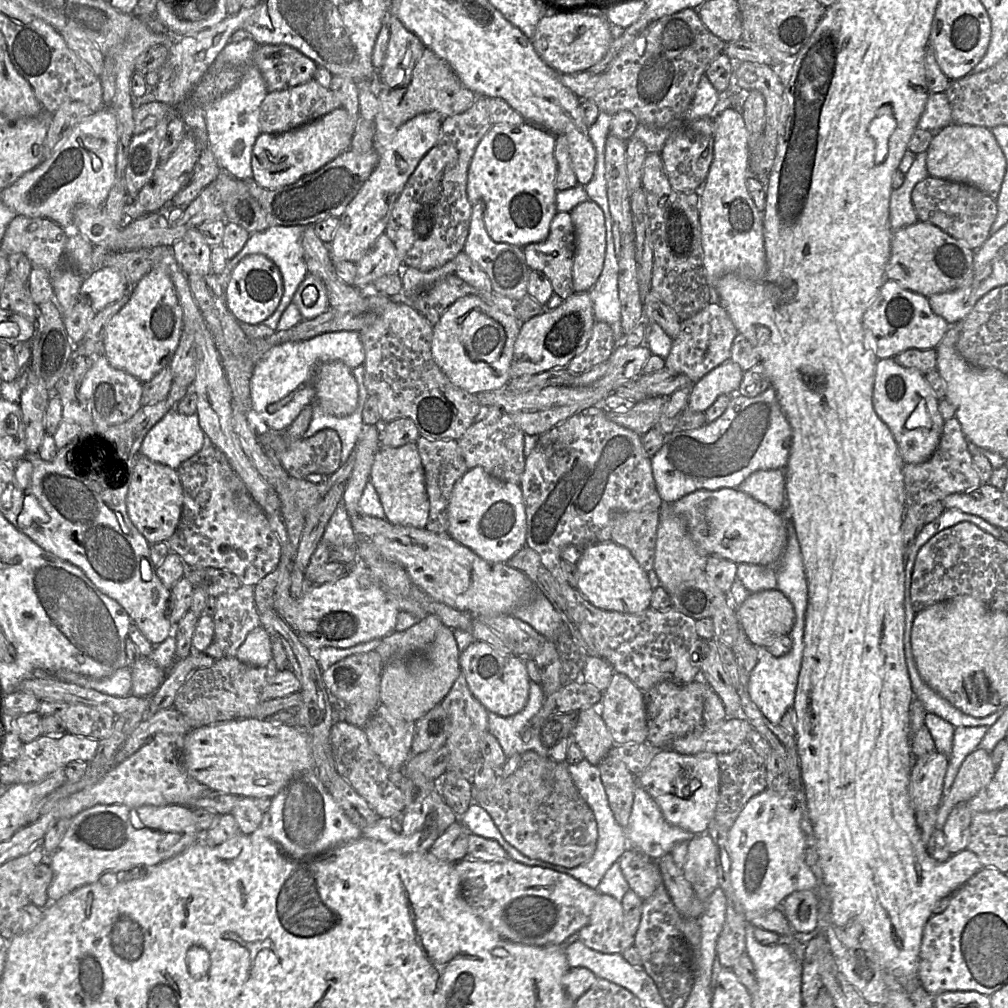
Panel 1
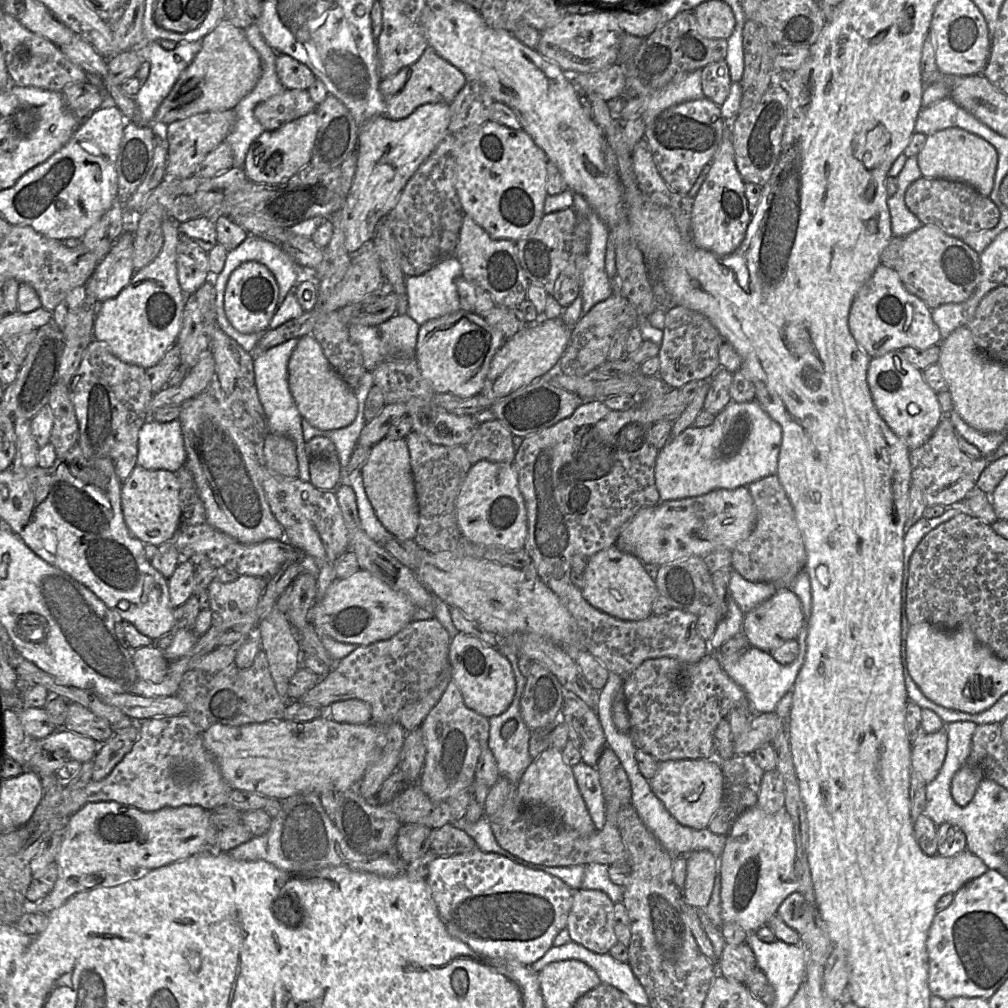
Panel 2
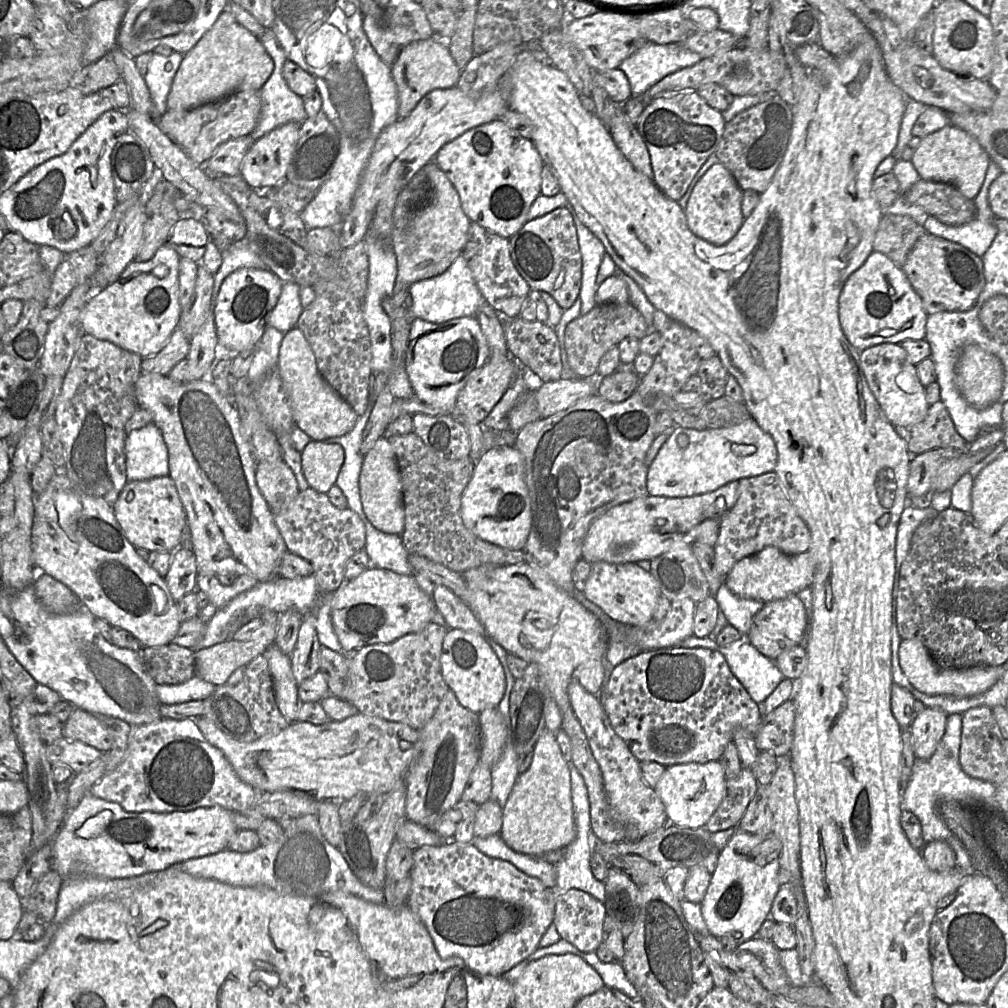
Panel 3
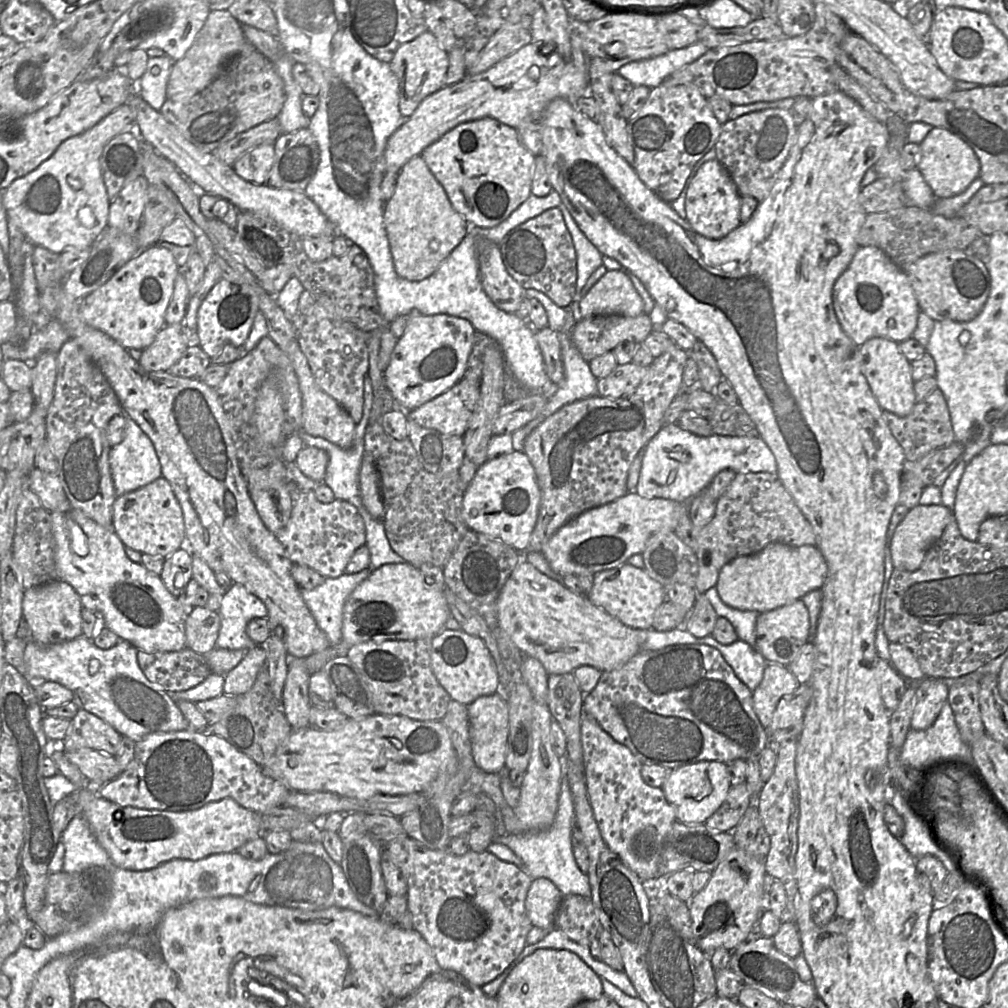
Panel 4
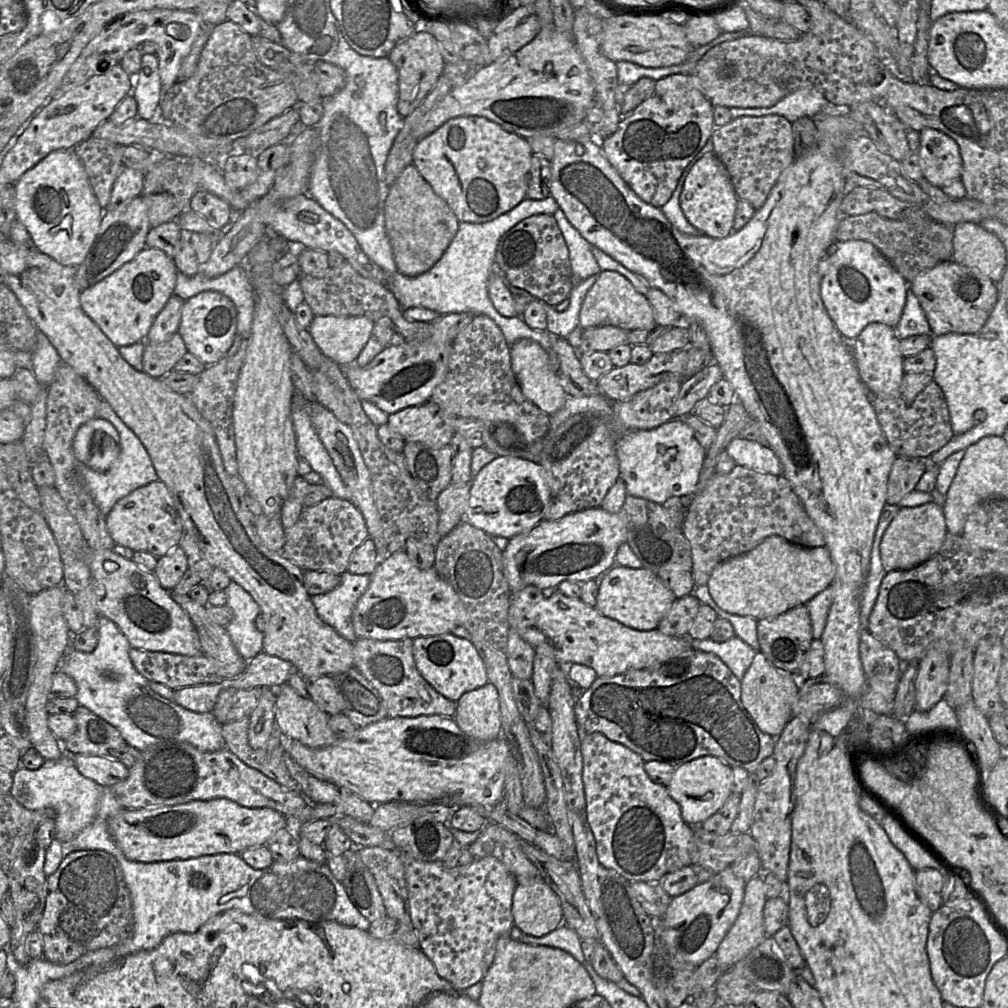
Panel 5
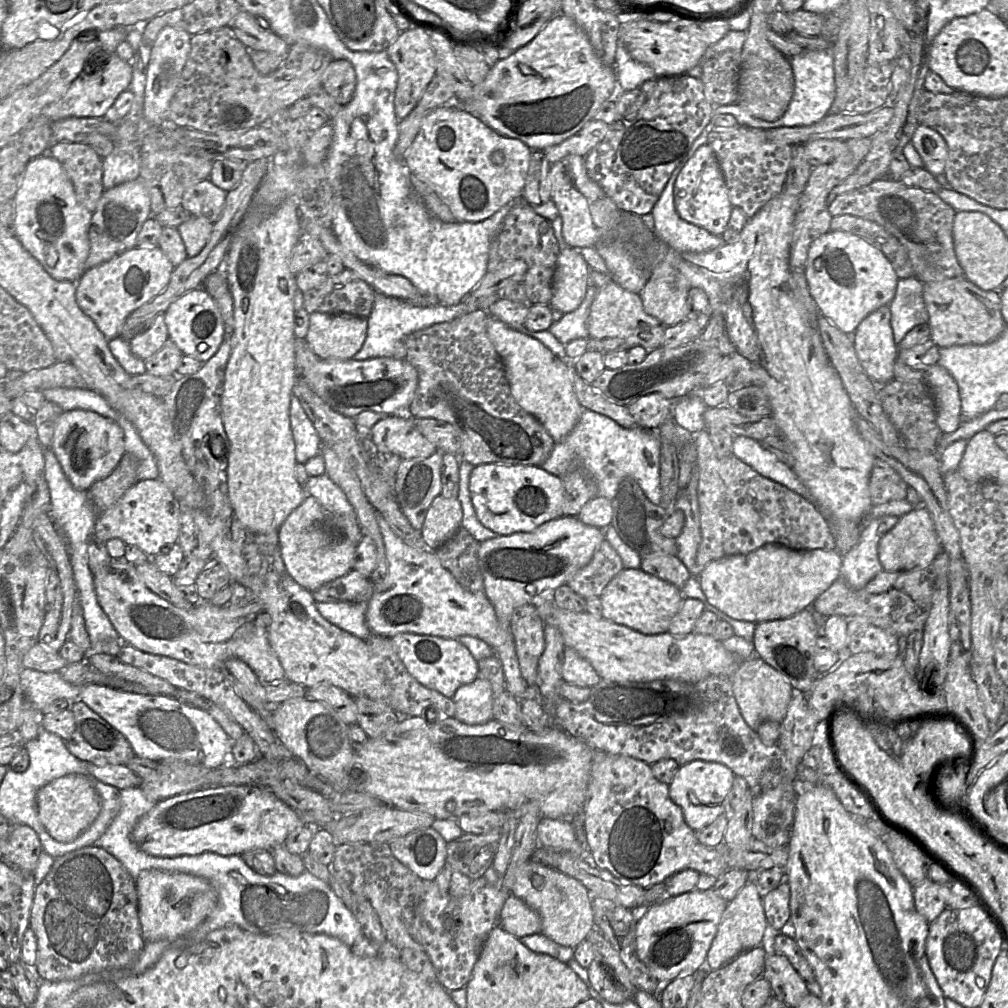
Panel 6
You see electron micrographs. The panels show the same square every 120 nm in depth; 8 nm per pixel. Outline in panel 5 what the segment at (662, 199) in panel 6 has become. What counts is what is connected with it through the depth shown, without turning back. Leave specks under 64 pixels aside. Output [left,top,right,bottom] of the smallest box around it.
[661,139,713,236]

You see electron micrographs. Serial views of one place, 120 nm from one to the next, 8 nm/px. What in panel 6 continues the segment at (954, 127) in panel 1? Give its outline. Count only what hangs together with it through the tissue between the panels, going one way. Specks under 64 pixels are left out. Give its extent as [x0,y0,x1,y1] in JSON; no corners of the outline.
[911,125,948,177]

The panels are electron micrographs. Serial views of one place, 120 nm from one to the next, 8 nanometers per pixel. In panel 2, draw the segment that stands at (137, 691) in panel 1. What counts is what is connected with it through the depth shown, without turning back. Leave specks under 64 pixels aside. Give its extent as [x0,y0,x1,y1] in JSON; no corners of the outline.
[133,645,168,683]

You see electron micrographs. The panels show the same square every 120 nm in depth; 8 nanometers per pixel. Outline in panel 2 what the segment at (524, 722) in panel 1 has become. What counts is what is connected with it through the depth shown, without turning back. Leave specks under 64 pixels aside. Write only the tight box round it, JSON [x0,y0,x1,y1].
[487,641,533,786]

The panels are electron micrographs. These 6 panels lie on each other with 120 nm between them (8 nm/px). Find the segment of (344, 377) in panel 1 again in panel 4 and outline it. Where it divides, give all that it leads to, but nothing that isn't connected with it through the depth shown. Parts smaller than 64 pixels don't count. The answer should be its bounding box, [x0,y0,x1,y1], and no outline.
[285,340,356,449]

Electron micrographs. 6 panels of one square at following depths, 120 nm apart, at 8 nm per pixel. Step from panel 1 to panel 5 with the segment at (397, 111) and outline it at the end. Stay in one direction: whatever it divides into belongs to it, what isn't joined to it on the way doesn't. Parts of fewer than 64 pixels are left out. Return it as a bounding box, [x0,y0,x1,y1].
[389,32,445,117]

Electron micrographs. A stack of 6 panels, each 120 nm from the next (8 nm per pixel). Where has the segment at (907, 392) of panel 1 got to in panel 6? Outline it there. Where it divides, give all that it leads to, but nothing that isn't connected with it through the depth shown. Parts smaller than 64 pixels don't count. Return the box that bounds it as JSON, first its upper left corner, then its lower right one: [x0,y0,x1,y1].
[853,305,898,386]

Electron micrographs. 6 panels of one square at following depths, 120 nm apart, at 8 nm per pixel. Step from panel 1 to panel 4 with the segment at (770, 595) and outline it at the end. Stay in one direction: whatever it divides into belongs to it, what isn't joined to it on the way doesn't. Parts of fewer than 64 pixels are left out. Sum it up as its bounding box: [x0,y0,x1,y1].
[756,599,809,666]

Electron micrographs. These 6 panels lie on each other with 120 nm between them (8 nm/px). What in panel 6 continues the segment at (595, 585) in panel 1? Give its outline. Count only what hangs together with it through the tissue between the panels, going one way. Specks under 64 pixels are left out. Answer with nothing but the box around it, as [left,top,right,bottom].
[600,568,684,635]

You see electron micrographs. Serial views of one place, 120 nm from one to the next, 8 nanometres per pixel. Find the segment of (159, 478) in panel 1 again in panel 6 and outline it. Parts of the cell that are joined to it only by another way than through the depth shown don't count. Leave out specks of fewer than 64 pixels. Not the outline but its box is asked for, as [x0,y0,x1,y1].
[92,478,180,558]

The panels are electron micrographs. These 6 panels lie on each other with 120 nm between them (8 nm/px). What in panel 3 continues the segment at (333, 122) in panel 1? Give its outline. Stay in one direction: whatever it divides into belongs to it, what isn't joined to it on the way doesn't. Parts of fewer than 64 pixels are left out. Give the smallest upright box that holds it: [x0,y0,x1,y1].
[239,122,301,190]

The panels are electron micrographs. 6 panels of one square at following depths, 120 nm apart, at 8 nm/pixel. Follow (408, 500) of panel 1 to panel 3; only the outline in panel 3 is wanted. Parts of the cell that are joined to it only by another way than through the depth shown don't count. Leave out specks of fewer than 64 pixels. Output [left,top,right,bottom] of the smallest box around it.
[359,435,405,535]

